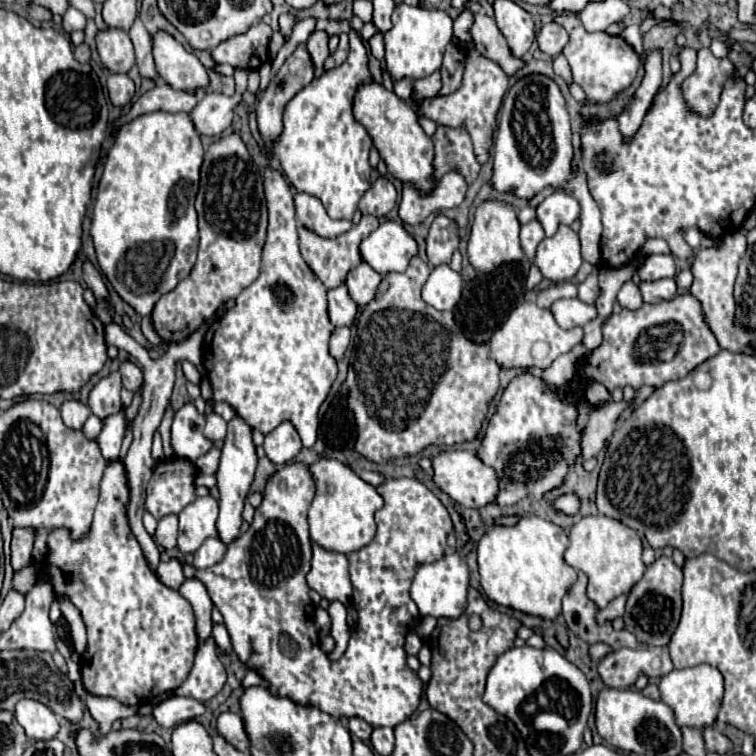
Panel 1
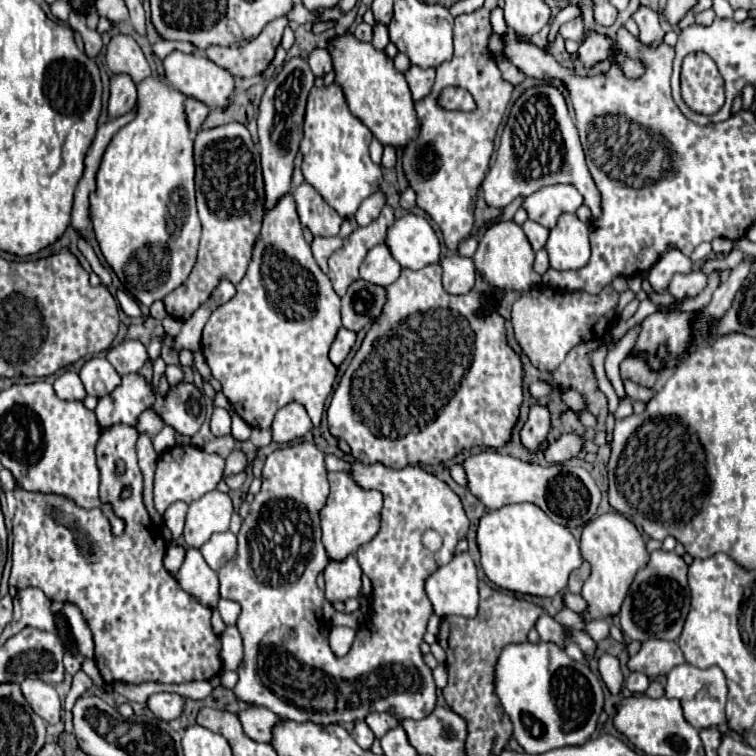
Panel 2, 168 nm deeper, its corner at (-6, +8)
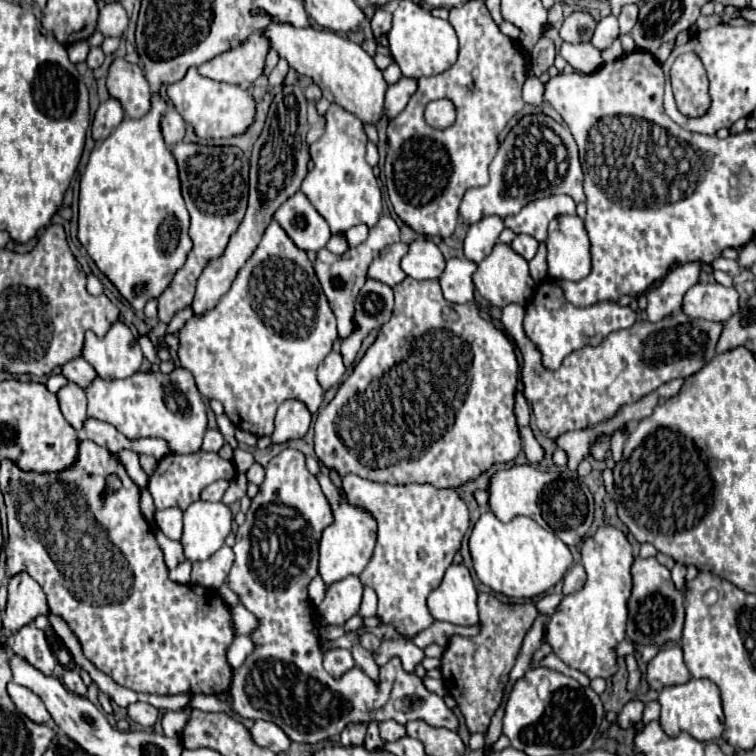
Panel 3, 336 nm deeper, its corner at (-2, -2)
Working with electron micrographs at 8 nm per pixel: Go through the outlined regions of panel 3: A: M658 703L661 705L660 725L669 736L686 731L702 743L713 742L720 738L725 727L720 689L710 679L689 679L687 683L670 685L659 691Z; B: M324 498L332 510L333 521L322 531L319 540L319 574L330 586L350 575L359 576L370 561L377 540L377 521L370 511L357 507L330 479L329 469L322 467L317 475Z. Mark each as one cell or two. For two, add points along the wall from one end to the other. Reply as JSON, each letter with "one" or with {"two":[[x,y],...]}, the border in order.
{"A":"one","B":"one"}

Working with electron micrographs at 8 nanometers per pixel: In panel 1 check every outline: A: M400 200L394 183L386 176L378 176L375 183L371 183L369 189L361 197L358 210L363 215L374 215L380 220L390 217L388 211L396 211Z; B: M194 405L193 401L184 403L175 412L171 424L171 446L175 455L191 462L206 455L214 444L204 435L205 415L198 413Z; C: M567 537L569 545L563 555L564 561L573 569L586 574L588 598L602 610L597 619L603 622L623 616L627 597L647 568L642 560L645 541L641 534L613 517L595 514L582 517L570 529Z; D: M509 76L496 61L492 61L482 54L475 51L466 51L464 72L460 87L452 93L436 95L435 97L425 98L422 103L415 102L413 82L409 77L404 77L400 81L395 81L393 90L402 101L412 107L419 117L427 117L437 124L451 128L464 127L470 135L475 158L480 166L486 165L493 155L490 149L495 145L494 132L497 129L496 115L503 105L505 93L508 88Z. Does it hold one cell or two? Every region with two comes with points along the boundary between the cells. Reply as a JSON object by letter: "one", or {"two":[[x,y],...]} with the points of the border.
{"A":"one","B":"one","C":{"two":[[629,592],[627,591],[617,596],[602,611]]},"D":"one"}

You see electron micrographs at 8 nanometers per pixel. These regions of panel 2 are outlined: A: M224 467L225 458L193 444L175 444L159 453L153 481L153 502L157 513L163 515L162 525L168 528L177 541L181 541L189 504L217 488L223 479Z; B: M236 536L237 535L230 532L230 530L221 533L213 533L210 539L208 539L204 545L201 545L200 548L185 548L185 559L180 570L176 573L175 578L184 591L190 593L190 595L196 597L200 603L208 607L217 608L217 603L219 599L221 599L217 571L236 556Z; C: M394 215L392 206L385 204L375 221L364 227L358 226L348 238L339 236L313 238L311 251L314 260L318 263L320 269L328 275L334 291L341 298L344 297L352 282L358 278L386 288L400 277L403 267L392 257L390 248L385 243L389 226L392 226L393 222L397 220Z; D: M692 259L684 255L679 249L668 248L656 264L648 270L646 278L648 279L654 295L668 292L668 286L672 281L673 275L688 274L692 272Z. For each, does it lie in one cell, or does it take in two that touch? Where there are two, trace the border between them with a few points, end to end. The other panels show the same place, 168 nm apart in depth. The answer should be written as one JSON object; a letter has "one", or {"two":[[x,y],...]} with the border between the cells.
{"A":{"two":[[188,504],[183,500],[176,500],[165,509],[163,514]]},"B":{"two":[[199,548],[203,560],[216,572]]},"C":{"two":[[384,242],[376,244],[365,255],[359,266],[359,277]]},"D":"one"}

